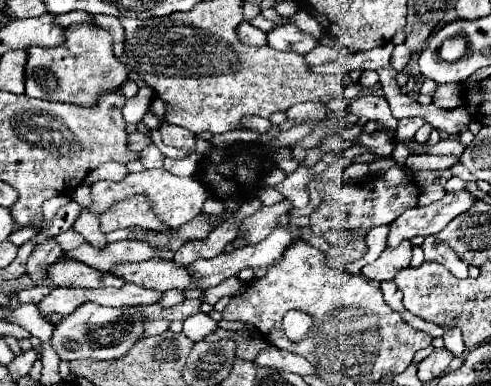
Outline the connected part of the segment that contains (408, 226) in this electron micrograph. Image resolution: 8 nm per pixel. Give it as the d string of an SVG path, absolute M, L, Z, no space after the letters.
M469 191L447 193L443 199L427 205L415 207L401 213L391 225L387 235L389 247L399 247L401 241L409 241L417 235L435 235L439 233L453 217L465 213L473 205L475 197Z

